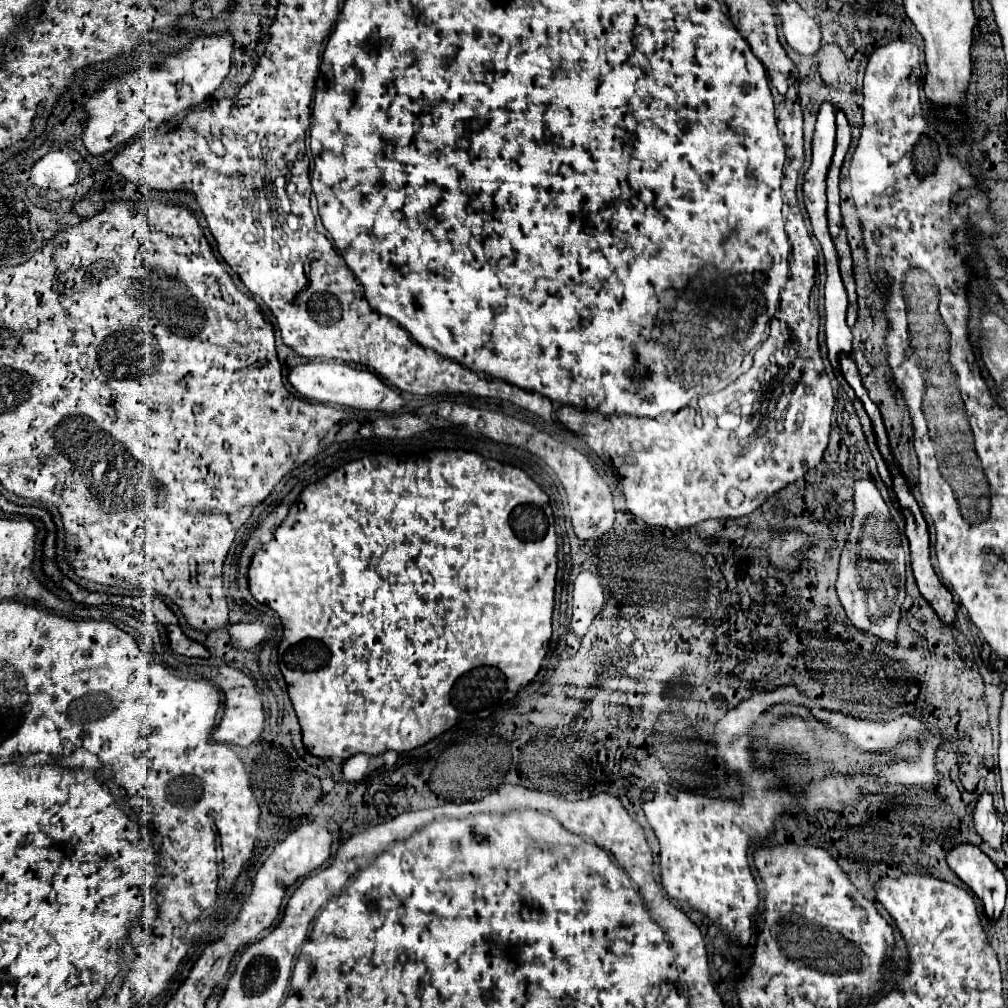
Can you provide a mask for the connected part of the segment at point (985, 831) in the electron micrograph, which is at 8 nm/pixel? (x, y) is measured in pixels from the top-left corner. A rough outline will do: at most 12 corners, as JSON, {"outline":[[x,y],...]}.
{"outline":[[990,794],[978,798],[974,824],[978,834],[1000,848],[1002,820]]}

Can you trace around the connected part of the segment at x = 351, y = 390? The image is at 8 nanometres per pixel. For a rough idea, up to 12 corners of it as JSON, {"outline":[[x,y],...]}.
{"outline":[[304,358],[288,374],[304,402],[396,412],[400,388],[348,362]]}

